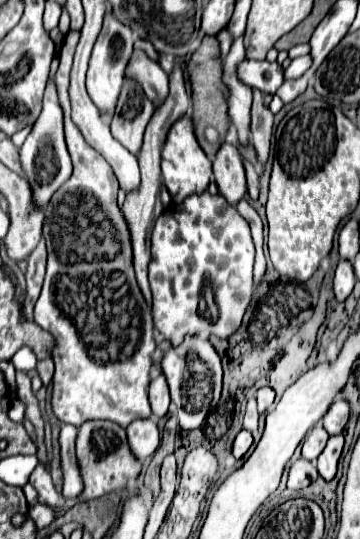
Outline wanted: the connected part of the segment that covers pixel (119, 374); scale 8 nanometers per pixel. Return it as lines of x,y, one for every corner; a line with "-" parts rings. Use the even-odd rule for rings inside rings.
65,111
65,139
69,155
73,159
73,175
51,197
45,211
43,237
47,239
47,275
41,297
35,305
35,323
53,333
57,349
53,349
55,375
53,375
53,413
75,427
89,419
109,419
127,427
131,421
149,417
151,407
147,401
149,369
153,365
151,355
155,351
155,327
151,319
151,307
147,305
133,271
133,247
131,231
117,203
119,183
105,157
93,149
77,125
71,113

